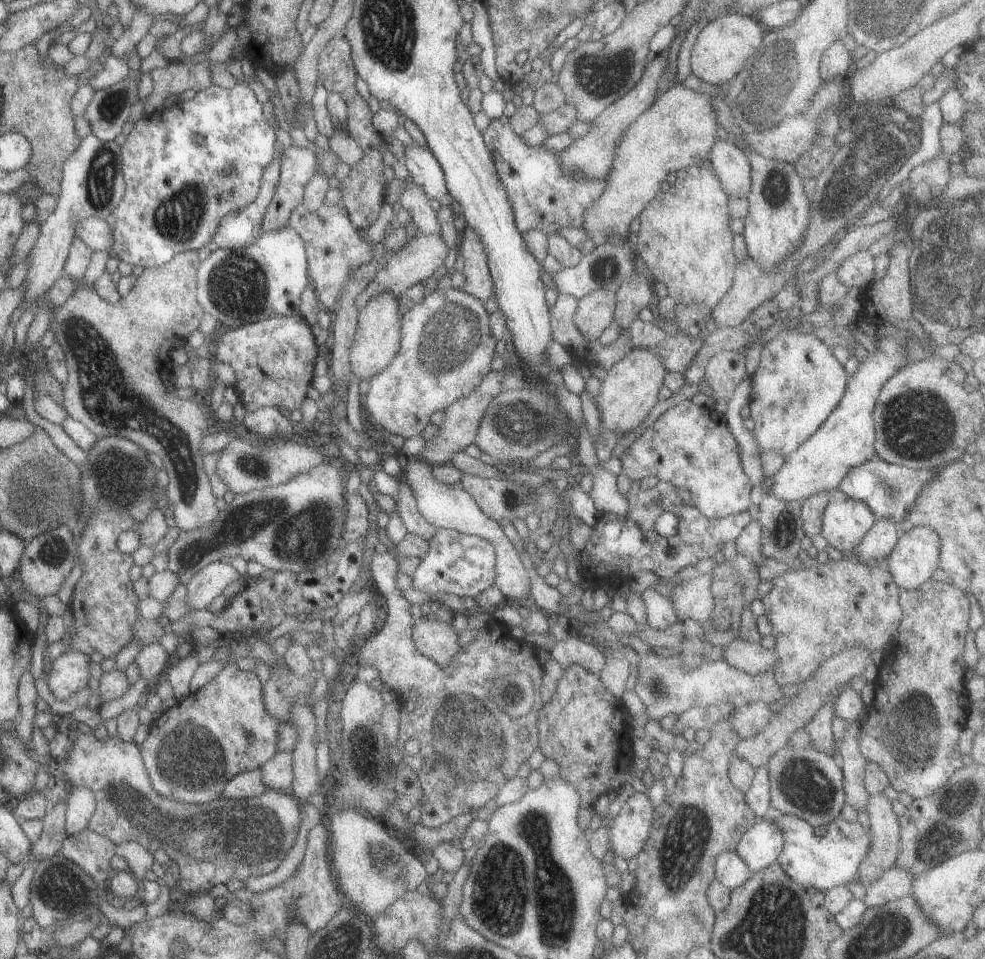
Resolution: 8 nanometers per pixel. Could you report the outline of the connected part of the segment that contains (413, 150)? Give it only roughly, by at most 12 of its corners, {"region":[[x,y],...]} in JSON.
{"region":[[404,146],[401,161],[428,199],[450,206],[441,167],[426,146]]}

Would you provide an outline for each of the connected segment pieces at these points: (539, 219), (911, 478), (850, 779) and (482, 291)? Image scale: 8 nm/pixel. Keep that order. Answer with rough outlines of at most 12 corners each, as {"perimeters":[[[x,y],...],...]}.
{"perimeters":[[[491,119],[481,132],[515,228],[580,227],[604,179]],[[879,459],[837,485],[876,520],[899,524],[937,472]],[[848,721],[837,744],[844,804],[864,811],[866,760],[858,751],[859,722]],[[467,227],[458,234],[464,258],[460,289],[485,303],[493,292],[482,242]]]}

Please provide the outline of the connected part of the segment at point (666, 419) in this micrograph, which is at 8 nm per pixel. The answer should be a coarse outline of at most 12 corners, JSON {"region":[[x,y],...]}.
{"region":[[680,401],[619,460],[685,489],[708,519],[752,484],[722,412]]}

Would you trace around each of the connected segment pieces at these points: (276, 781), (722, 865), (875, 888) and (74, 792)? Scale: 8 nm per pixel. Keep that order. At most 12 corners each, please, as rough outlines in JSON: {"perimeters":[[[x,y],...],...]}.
{"perimeters":[[[277,751],[259,769],[267,789],[289,793],[291,751]],[[734,850],[715,857],[714,880],[727,890],[751,875]],[[889,867],[865,891],[866,908],[910,894],[913,877]],[[84,787],[68,792],[64,831],[85,829],[94,811],[93,795]]]}

